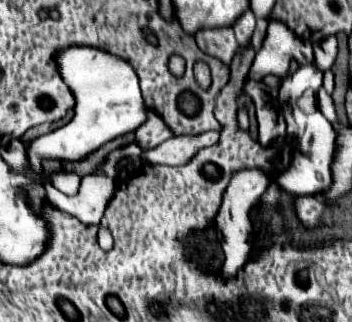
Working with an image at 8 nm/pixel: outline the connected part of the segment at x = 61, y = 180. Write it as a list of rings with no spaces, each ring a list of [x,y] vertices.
[[[56,173],[52,177],[52,185],[66,195],[76,195],[76,191],[80,187],[80,177],[74,173]]]

